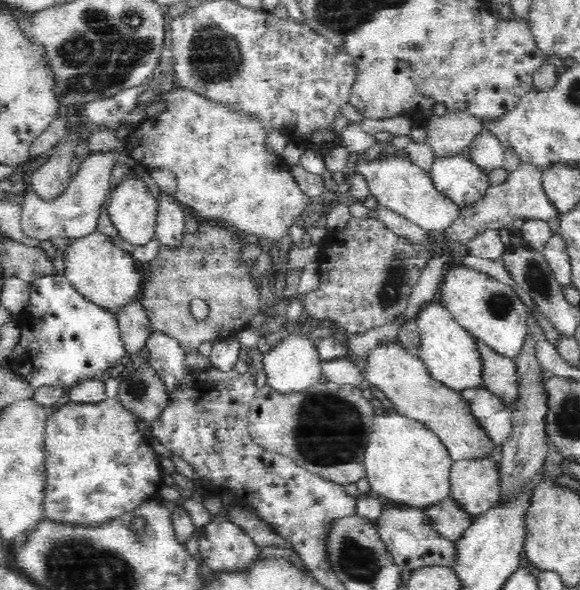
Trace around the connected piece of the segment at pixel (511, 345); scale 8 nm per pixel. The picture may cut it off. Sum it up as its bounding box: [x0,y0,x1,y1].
[437,265,529,359]

